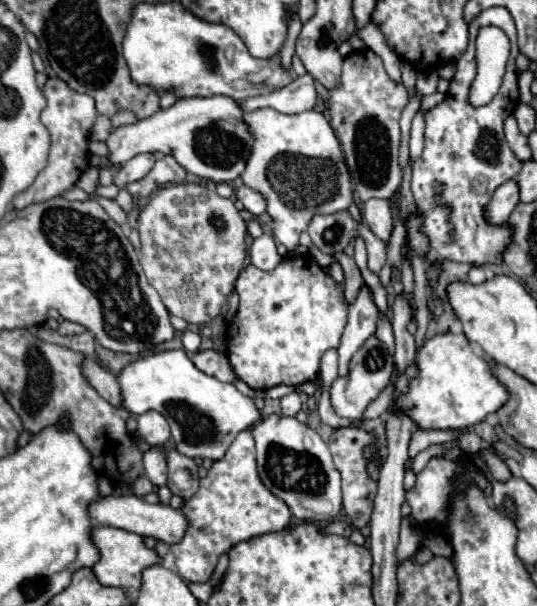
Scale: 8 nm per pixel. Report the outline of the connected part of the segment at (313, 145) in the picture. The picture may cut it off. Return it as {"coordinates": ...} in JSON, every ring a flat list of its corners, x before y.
{"coordinates":[[260,108,244,114,256,142,252,158,240,176,242,182,258,190,268,202,268,214,274,220,274,238,288,250,298,246,300,234,318,214,338,214,354,202,354,186,344,162,340,142,322,112,308,110,300,114,282,114,272,108]]}

